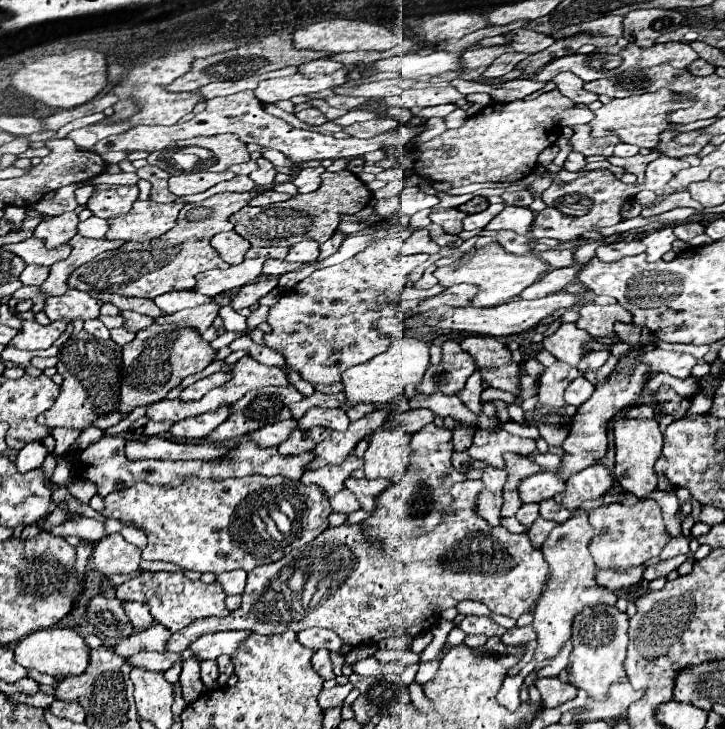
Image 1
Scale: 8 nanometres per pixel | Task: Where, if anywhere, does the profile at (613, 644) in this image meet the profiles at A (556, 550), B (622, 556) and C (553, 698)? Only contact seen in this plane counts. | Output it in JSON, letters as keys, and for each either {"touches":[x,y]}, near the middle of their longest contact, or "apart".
{"A":{"touches":[583,609]},"B":"apart","C":{"touches":[573,685]}}

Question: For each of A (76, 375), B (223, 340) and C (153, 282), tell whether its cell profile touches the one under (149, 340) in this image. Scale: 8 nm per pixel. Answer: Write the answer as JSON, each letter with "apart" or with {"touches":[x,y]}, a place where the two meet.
{"A":{"touches":[120,378]},"B":{"touches":[212,348]},"C":"apart"}

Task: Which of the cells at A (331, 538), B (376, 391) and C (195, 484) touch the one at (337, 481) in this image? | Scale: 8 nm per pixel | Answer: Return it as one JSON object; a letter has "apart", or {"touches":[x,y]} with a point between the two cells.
{"A":"apart","B":"apart","C":{"touches":[317,486]}}

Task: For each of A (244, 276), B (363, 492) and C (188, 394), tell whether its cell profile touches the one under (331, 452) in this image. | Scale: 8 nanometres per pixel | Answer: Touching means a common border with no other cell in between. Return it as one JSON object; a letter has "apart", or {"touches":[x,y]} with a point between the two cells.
{"A":"apart","B":"apart","C":"apart"}

